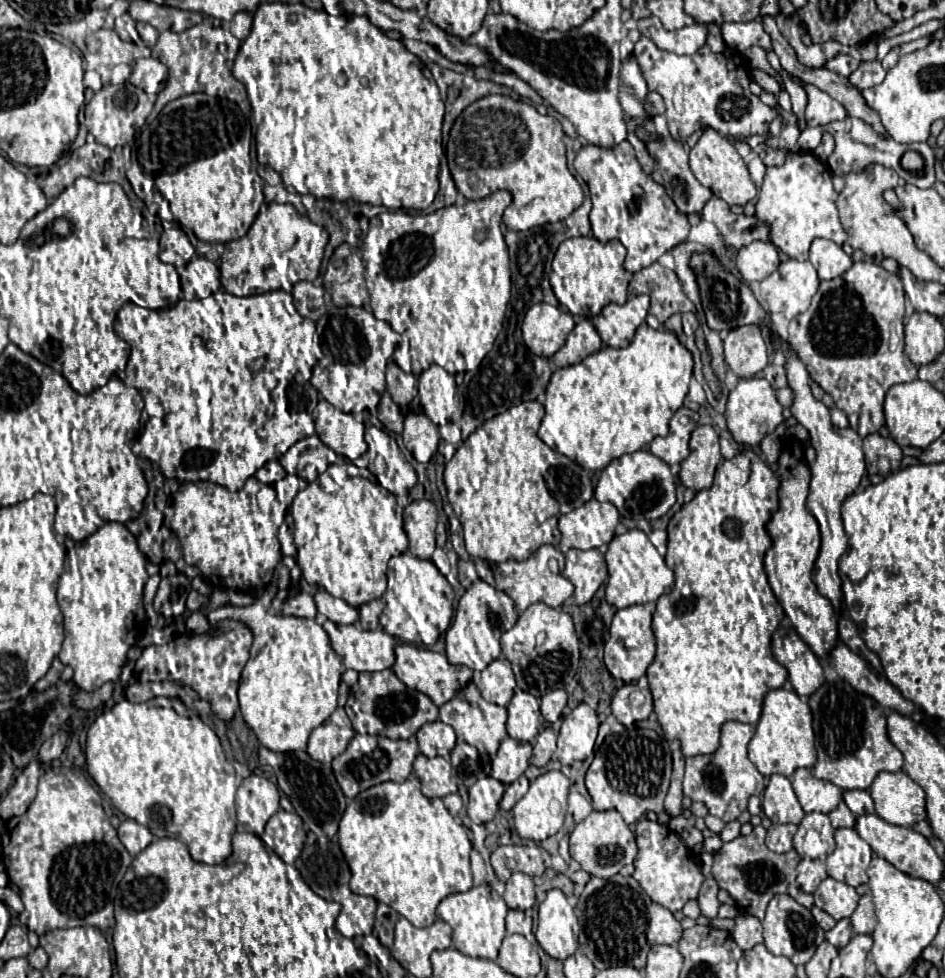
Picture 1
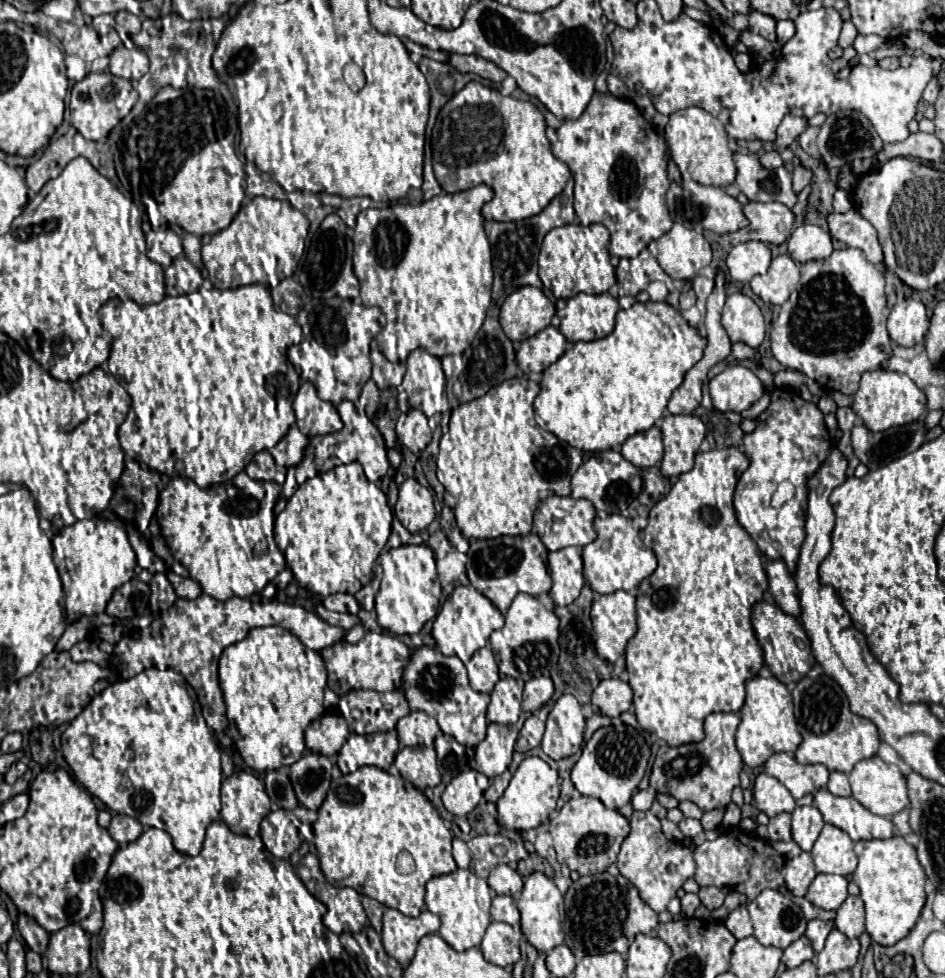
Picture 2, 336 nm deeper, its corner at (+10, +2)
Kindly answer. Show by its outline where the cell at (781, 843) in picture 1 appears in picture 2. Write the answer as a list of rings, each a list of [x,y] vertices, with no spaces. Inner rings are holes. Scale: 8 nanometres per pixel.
[[[778,814],[774,818],[770,818],[770,824],[768,824],[768,838],[770,840],[792,840],[790,836],[790,814]]]

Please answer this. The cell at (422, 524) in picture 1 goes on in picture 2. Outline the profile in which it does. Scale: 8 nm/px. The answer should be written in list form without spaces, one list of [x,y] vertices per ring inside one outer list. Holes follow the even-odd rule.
[[[412,478],[406,480],[400,486],[394,514],[410,534],[418,534],[418,532],[426,530],[436,516],[430,490],[420,486]]]

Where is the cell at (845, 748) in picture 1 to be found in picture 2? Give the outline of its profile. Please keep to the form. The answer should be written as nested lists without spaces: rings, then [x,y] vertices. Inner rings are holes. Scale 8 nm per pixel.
[[[804,676],[792,690],[794,716],[798,720],[798,730],[802,734],[802,744],[796,750],[796,760],[800,764],[824,764],[830,772],[850,774],[854,764],[876,756],[880,746],[880,736],[876,726],[850,712],[850,704],[842,688],[830,676],[810,678]]]

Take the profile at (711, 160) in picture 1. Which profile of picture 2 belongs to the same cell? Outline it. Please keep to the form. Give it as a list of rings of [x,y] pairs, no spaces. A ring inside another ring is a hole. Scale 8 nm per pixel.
[[[696,106],[678,110],[676,114],[670,116],[664,136],[670,146],[672,160],[678,164],[684,178],[690,178],[698,184],[720,186],[720,188],[726,188],[736,182],[738,170],[734,164],[734,154],[728,148],[728,136],[724,132],[724,124],[706,110],[700,110]]]

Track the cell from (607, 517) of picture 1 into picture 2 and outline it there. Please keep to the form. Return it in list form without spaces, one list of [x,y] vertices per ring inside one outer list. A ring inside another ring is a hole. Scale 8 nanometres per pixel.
[[[552,496],[538,506],[534,514],[534,532],[540,536],[544,546],[552,552],[566,546],[586,546],[596,540],[594,518],[596,518],[596,508],[592,506],[592,502],[576,500],[572,496],[566,496],[566,498]]]

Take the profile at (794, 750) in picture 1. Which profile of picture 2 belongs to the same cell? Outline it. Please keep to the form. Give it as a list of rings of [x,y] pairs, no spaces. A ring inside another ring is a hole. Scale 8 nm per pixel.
[[[756,676],[746,682],[746,702],[740,710],[740,718],[742,722],[736,732],[736,746],[744,764],[750,768],[762,766],[776,752],[794,752],[802,742],[792,712],[792,696],[788,688],[774,676],[770,678]]]

